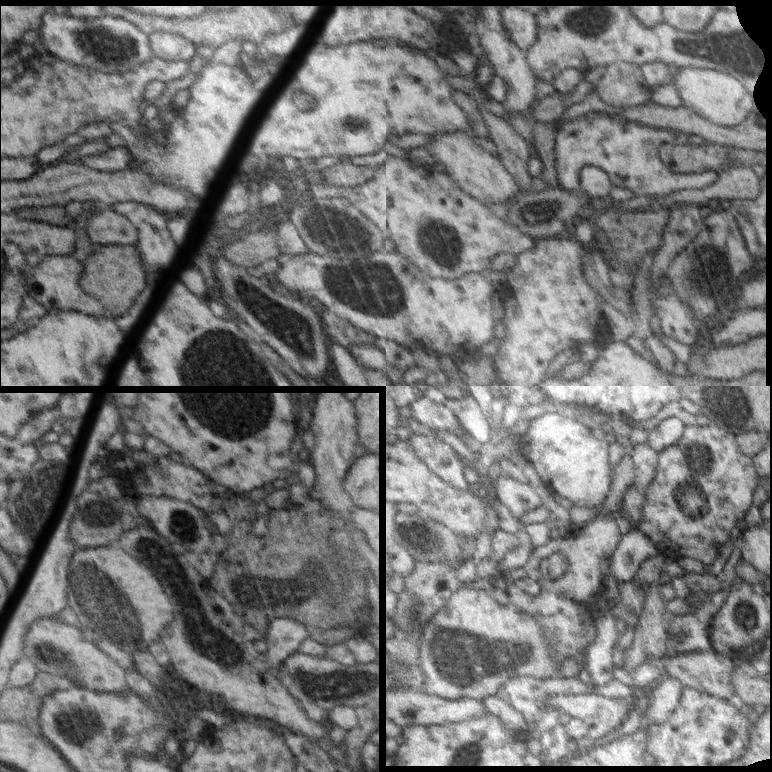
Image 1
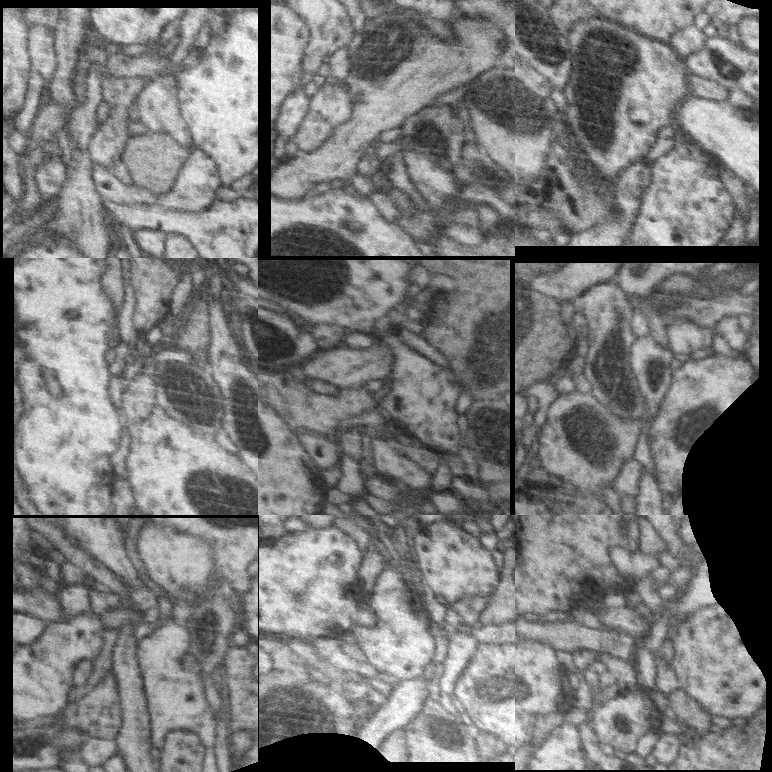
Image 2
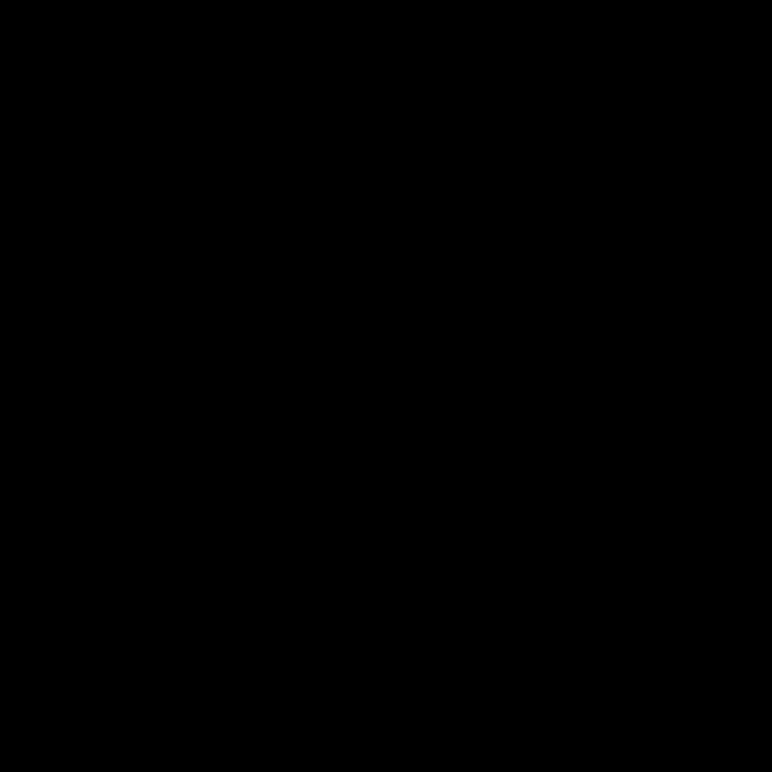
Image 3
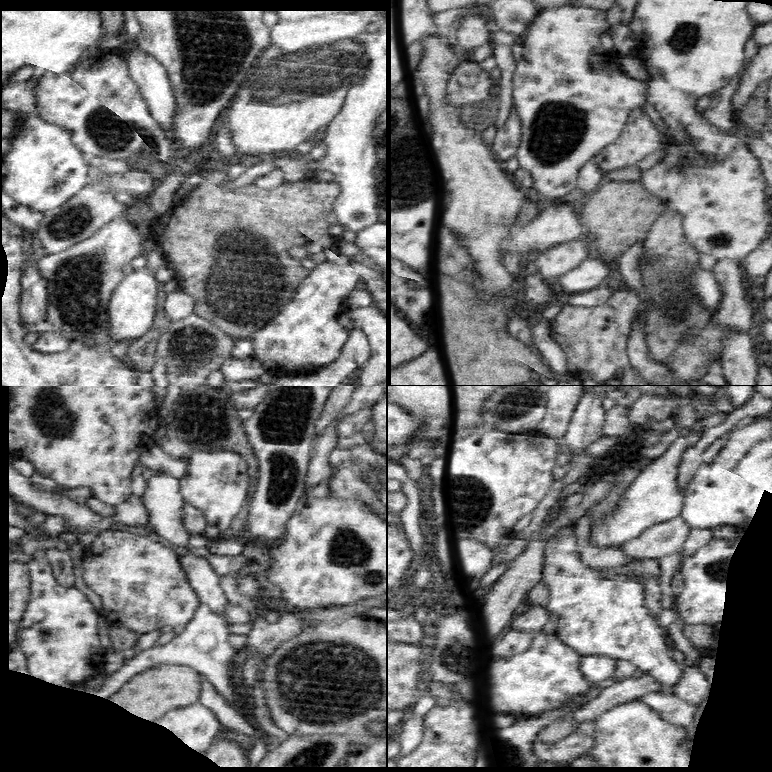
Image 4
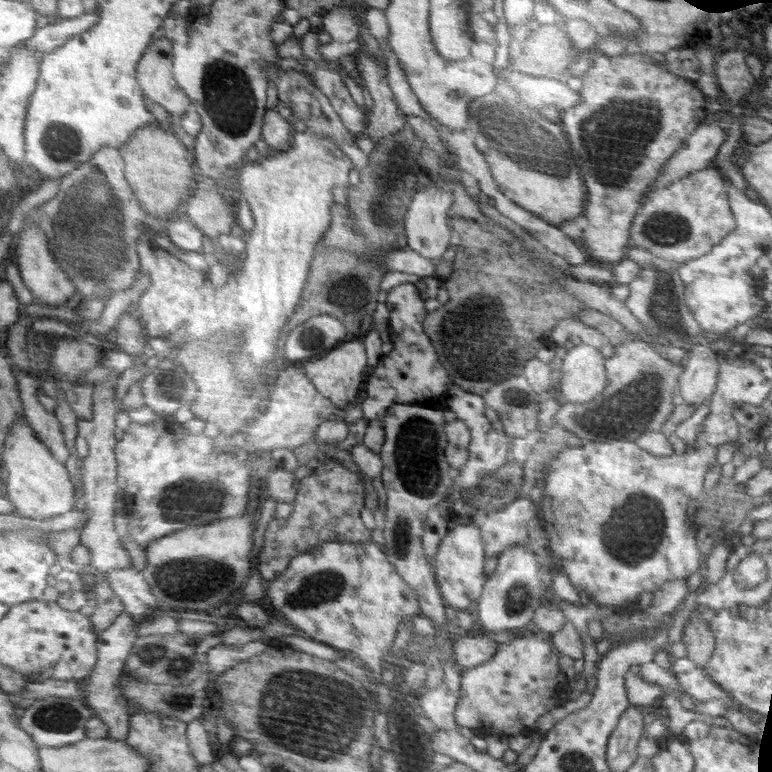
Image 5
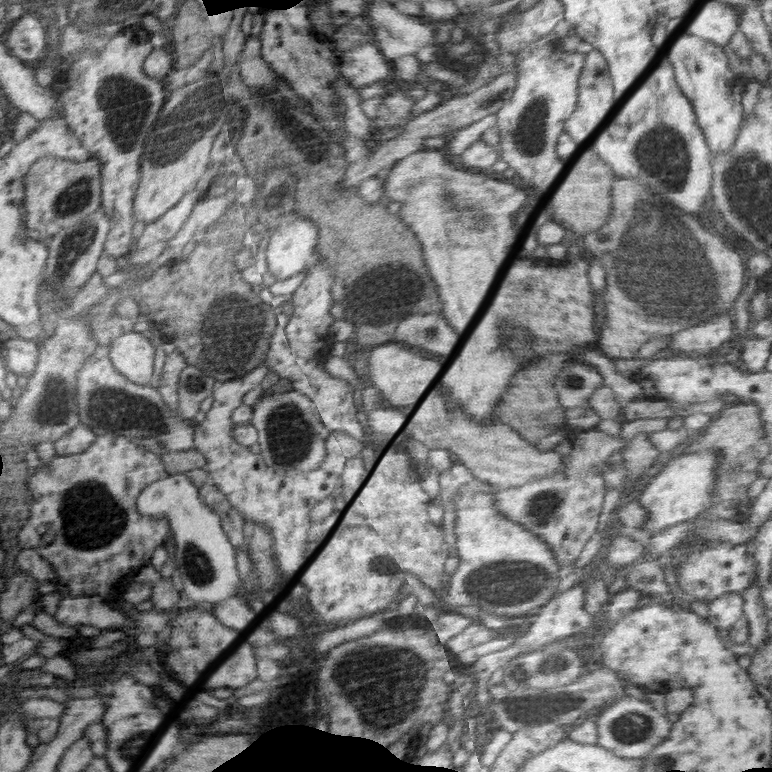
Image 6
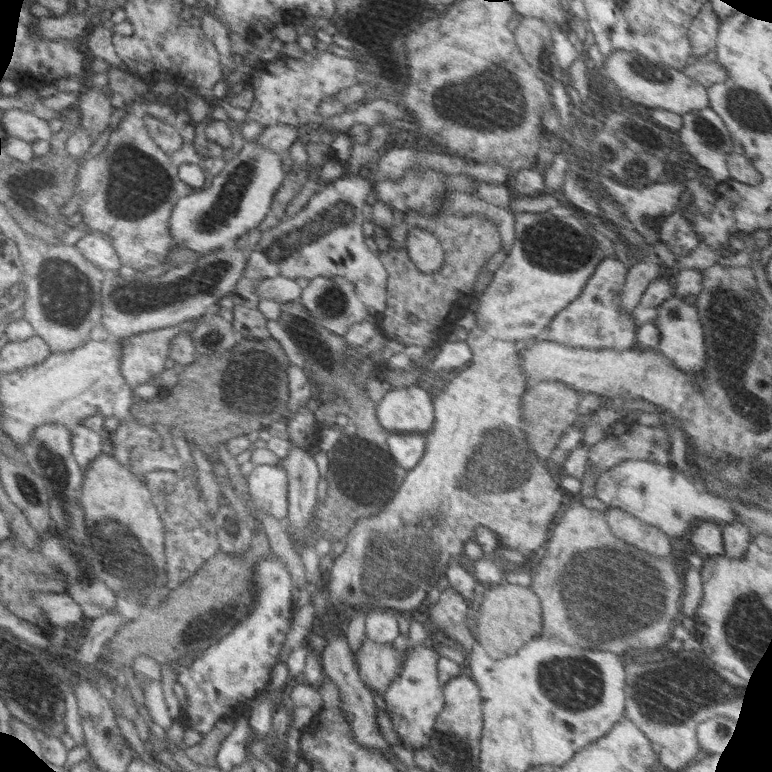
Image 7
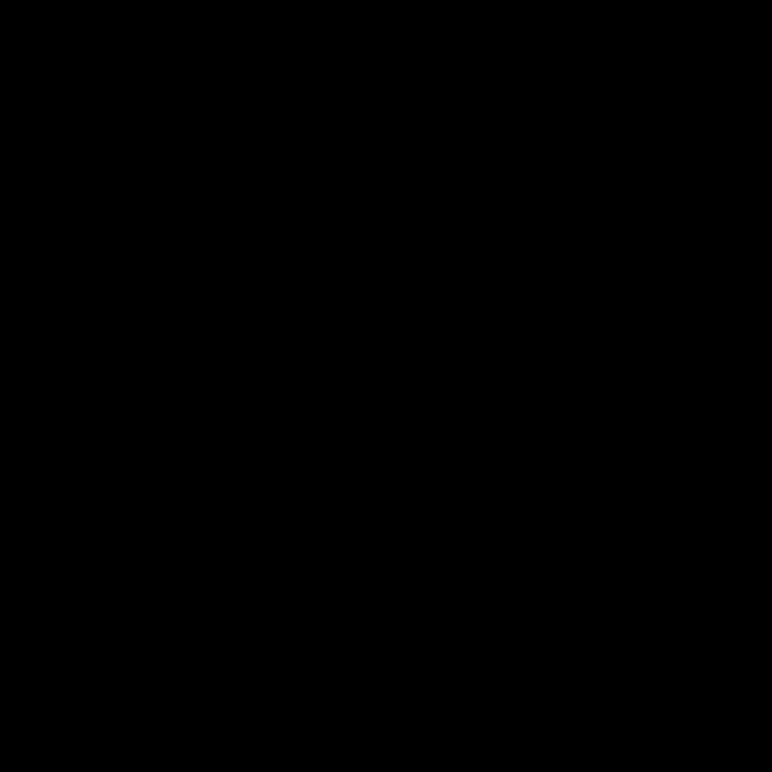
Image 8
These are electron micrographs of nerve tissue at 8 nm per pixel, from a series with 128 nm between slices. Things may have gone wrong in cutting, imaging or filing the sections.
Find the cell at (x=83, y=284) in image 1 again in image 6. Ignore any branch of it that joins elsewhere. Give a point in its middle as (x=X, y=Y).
(x=579, y=190)

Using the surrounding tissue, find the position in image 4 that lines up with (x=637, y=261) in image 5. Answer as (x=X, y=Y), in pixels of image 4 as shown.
(x=125, y=163)

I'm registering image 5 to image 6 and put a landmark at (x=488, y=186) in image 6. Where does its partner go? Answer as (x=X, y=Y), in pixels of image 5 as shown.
(x=268, y=173)

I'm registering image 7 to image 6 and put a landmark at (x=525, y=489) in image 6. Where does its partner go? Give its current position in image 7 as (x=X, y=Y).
(x=550, y=341)

